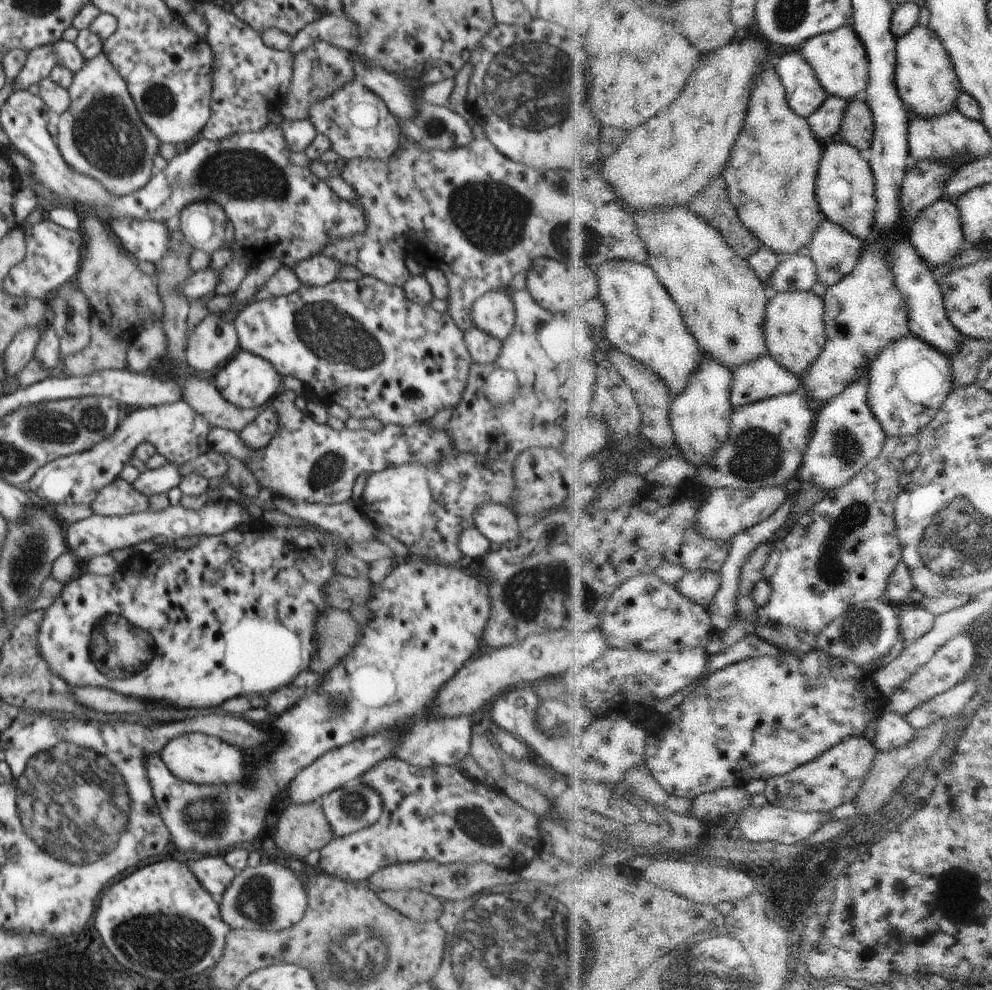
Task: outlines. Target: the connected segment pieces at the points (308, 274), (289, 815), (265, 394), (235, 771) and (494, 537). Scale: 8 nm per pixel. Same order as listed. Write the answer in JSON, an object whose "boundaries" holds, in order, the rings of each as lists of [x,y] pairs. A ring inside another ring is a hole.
{"boundaries":[[[[320,252],[306,260],[301,260],[291,269],[302,285],[321,287],[336,279],[343,266]]],[[[316,800],[308,804],[295,805],[290,803],[282,811],[276,828],[276,844],[286,853],[286,856],[293,858],[304,857],[312,851],[319,851],[334,838],[333,830],[325,817],[320,801]]],[[[244,350],[236,352],[226,366],[222,366],[222,370],[214,378],[216,388],[228,402],[238,408],[259,410],[270,404],[282,390],[282,382],[283,378],[281,374],[276,372],[273,364]]],[[[186,733],[174,737],[161,750],[161,759],[168,770],[182,782],[199,785],[217,785],[246,782],[248,765],[244,761],[242,750],[238,747],[202,733]]],[[[484,503],[475,510],[474,525],[490,542],[506,545],[520,534],[516,519],[506,505]]]]}

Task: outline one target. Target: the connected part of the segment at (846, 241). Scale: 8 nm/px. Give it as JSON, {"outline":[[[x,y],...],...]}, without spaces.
{"outline":[[[826,220],[819,228],[813,242],[808,251],[818,263],[819,281],[828,287],[842,282],[846,276],[854,272],[866,245],[861,238],[854,236],[849,230],[830,220]]]}

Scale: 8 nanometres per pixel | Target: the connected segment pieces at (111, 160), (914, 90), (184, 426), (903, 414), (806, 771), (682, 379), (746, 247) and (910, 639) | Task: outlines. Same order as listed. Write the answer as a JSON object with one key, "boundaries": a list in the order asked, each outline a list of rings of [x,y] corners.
{"boundaries":[[[[100,51],[100,54],[87,60],[82,70],[73,74],[67,91],[70,104],[62,114],[54,118],[54,121],[58,128],[56,144],[68,166],[74,168],[78,173],[97,180],[114,196],[121,197],[146,186],[154,174],[152,160],[154,154],[158,154],[160,142],[144,124],[128,90],[127,82],[119,74],[114,63],[111,63],[106,53]]],[[[920,25],[908,36],[898,40],[897,85],[912,117],[939,117],[958,109],[960,95],[964,92],[963,84],[957,71],[957,64],[950,51],[945,47],[945,40],[931,26],[923,27]]],[[[184,400],[134,410],[124,414],[124,419],[111,437],[96,443],[90,450],[57,458],[40,467],[28,481],[28,488],[42,500],[53,504],[70,502],[90,505],[99,490],[119,476],[140,443],[152,443],[156,452],[165,456],[168,463],[178,465],[191,460],[192,456],[212,450],[207,439],[209,430],[205,418]]],[[[915,334],[892,343],[871,366],[869,403],[888,436],[920,435],[955,391],[953,360]]],[[[852,737],[824,756],[787,775],[768,779],[764,793],[768,802],[805,813],[834,812],[842,804],[855,803],[869,779],[879,748],[868,737]]],[[[612,261],[603,264],[598,272],[601,276],[601,291],[598,298],[602,299],[608,311],[608,322],[600,334],[601,337],[608,338],[612,345],[654,369],[654,372],[659,374],[664,382],[667,382],[672,398],[677,399],[683,392],[686,392],[690,381],[694,378],[695,373],[703,367],[707,357],[697,336],[694,336],[686,322],[681,306],[674,300],[666,285],[662,284],[656,269],[644,263]]],[[[718,176],[689,205],[692,212],[704,217],[712,226],[720,229],[728,244],[742,257],[750,260],[762,247],[763,242],[750,232],[739,215],[737,205],[731,200],[727,178]]],[[[913,605],[909,610],[900,612],[901,638],[910,644],[930,634],[937,623],[937,615],[928,608]]]]}

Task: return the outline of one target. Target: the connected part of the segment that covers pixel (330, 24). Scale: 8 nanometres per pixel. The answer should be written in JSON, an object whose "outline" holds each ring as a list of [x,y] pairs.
{"outline":[[[342,13],[326,14],[321,19],[307,24],[293,36],[288,50],[293,60],[300,51],[319,42],[327,42],[354,53],[358,41],[359,33],[353,21]]]}

